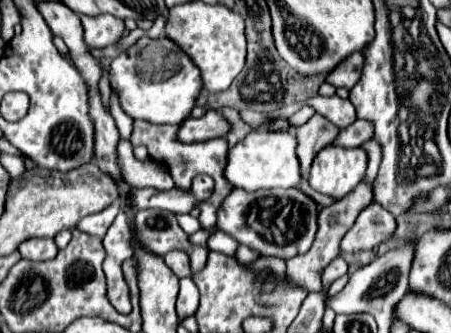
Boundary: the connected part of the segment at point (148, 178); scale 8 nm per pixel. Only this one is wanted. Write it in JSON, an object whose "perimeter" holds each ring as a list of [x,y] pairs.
{"perimeter":[[[120,138],[118,148],[118,166],[120,166],[120,180],[122,184],[130,188],[142,188],[142,186],[152,186],[158,190],[172,190],[174,180],[170,178],[168,170],[158,162],[138,162],[132,154],[132,144],[124,138]]]}

